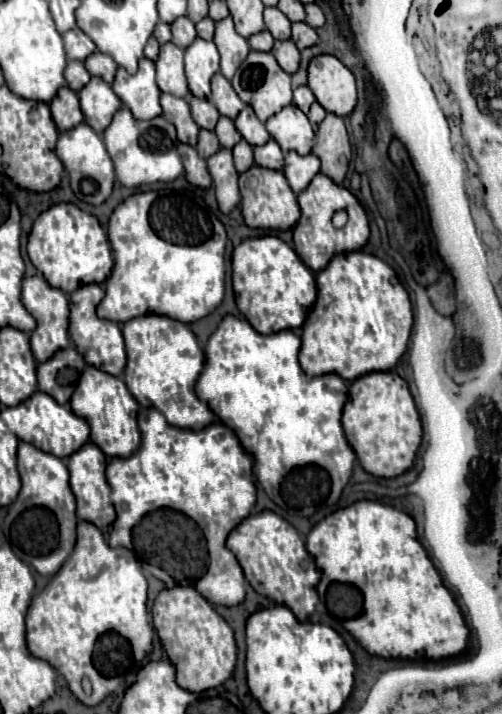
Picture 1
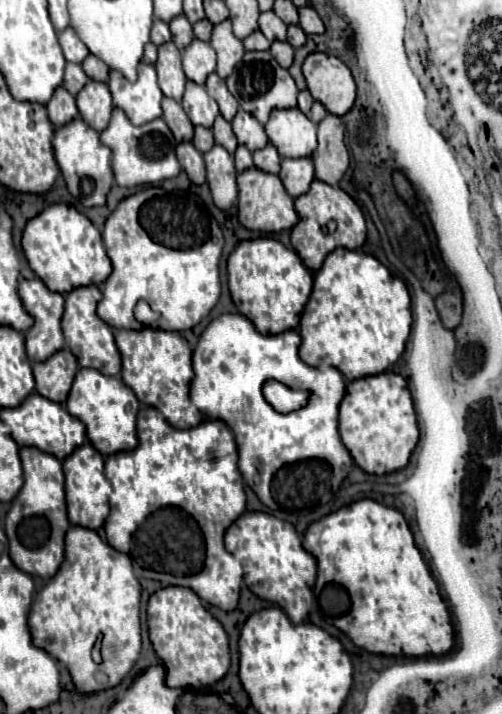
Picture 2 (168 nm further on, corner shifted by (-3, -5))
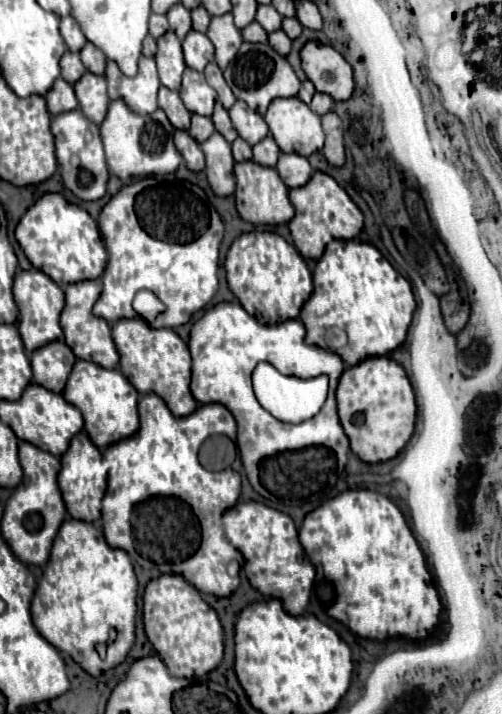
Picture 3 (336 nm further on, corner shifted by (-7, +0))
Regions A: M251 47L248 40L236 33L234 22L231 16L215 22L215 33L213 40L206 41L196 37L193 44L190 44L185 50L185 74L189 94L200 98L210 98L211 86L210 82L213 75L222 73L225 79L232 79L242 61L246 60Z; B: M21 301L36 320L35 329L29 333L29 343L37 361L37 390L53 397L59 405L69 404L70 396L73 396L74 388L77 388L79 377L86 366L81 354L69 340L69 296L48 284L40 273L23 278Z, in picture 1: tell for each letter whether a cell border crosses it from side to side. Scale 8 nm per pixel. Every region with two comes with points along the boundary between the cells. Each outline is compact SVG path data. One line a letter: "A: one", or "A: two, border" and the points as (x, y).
A: two, border (213, 40), (219, 56), (219, 71)
B: two, border (69, 342), (48, 360), (37, 363)

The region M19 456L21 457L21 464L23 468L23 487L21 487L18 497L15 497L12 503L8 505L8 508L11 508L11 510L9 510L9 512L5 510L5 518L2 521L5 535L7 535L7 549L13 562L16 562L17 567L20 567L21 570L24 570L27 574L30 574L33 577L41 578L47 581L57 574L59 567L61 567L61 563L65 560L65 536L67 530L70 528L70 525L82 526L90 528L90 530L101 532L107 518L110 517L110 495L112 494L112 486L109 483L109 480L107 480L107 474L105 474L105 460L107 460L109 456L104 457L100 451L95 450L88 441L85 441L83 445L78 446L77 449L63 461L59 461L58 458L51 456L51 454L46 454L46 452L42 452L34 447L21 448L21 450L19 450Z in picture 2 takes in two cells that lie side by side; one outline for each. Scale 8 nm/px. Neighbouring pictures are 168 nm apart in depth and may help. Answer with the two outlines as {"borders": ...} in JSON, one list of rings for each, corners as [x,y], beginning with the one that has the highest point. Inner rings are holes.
{"borders":[[[[88,442],[81,446],[78,446],[69,457],[62,461],[62,470],[65,475],[65,494],[67,502],[67,513],[69,517],[70,525],[82,526],[101,532],[108,517],[110,517],[110,495],[112,494],[112,486],[107,480],[107,474],[105,474],[105,460],[109,456],[104,457],[100,451],[95,450],[93,446]]],[[[34,447],[19,450],[23,470],[23,487],[5,510],[3,527],[8,551],[17,567],[33,577],[50,580],[65,560],[65,536],[70,528],[62,461]]]]}

